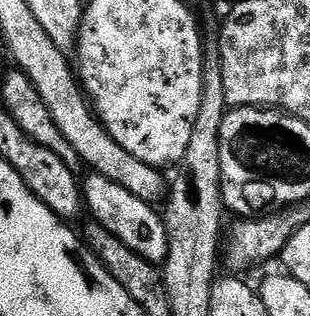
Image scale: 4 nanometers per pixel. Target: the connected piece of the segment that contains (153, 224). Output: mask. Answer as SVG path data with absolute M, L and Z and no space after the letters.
M95 173L85 174L85 179L82 179L82 203L92 214L91 218L102 229L106 229L114 237L118 239L126 247L126 249L135 253L138 257L145 260L145 262L160 265L163 264L167 253L167 232L164 229L164 220L159 214L156 215L149 204L144 203L131 195L126 188L118 185L117 183L110 182L108 179L97 175Z

